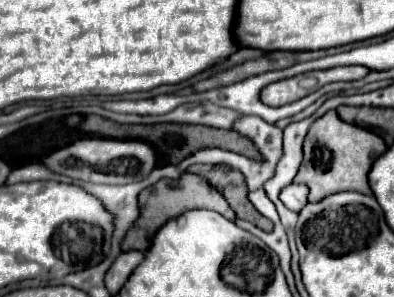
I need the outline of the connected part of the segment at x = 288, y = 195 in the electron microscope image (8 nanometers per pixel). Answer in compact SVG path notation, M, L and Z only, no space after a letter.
M288 185L286 189L282 189L280 193L280 201L290 209L290 211L300 211L300 207L304 207L304 203L308 203L308 187L306 185Z

